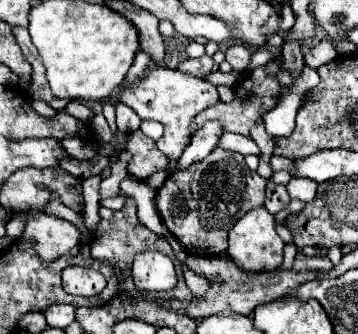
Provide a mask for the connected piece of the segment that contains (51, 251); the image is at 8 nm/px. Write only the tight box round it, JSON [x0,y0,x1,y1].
[21,212,81,260]

